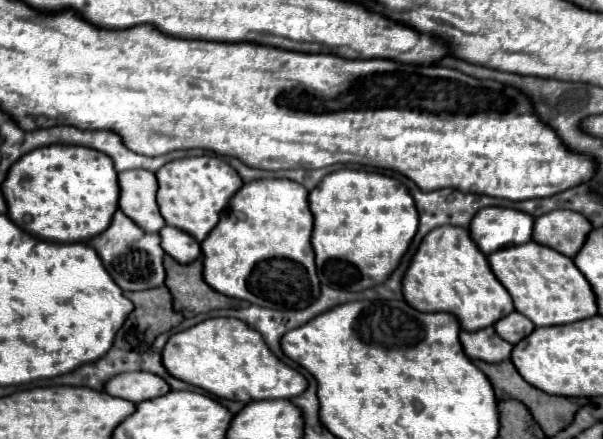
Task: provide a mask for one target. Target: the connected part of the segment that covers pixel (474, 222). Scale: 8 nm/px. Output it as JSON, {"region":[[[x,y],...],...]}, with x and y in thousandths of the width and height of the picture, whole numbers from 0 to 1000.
{"region":[[[799,474],[779,501],[776,528],[799,579],[879,551],[886,497],[849,474]]]}

